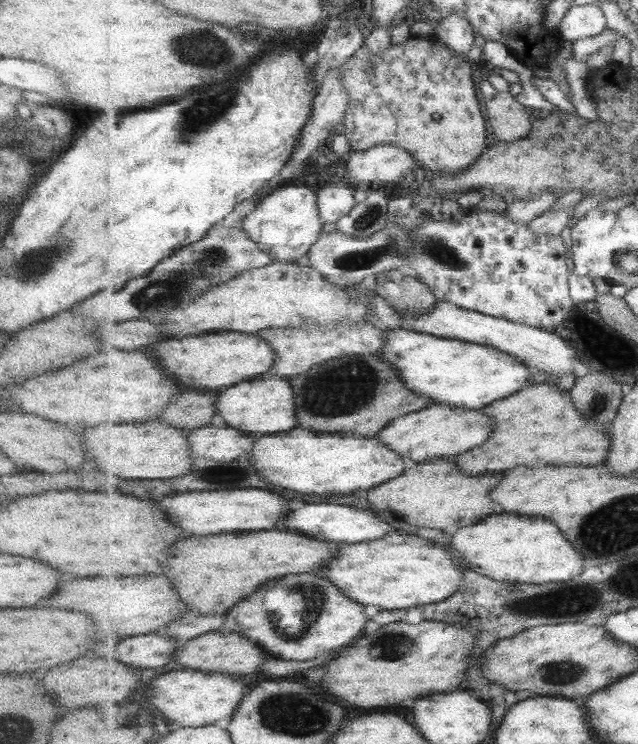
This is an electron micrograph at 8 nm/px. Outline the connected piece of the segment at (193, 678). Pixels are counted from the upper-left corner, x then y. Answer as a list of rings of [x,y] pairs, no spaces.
[[[183,670],[183,672],[169,672],[159,676],[149,686],[147,694],[151,704],[169,720],[181,726],[207,726],[217,722],[229,722],[229,718],[236,713],[237,708],[245,700],[245,684],[235,680],[236,676],[205,671]]]

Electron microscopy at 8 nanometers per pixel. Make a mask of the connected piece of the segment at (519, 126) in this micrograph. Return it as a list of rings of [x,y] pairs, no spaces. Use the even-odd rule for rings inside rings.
[[[509,91],[498,92],[486,101],[488,120],[497,140],[523,140],[532,131],[534,112],[523,106]]]

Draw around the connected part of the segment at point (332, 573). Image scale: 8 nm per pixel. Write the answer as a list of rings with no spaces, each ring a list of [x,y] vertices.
[[[391,532],[374,541],[340,544],[340,548],[336,550],[336,557],[323,564],[317,574],[327,577],[335,586],[349,595],[349,598],[362,606],[379,606],[385,610],[406,610],[443,602],[460,589],[459,586],[463,580],[461,570],[453,563],[445,548],[441,548],[436,542],[429,542],[427,538],[419,538],[413,534],[399,536],[397,532]]]

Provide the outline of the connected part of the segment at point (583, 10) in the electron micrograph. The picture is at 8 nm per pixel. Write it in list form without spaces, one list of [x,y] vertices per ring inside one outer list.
[[[597,4],[573,5],[560,22],[559,36],[571,41],[597,36],[607,29],[604,10]]]

